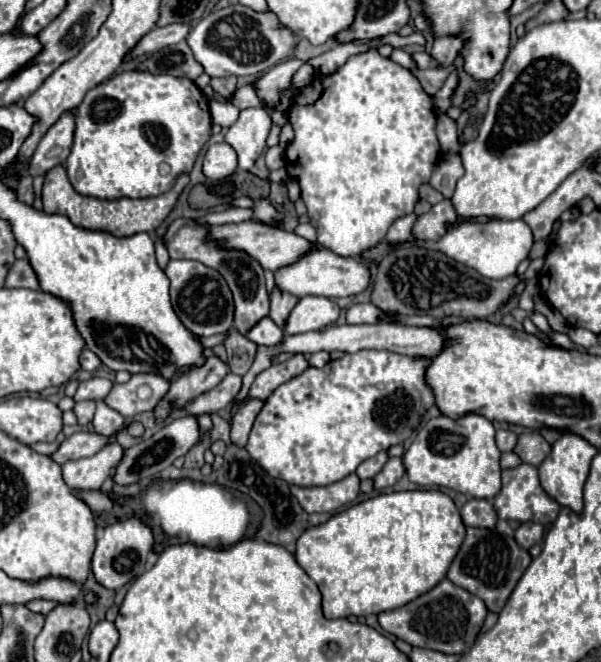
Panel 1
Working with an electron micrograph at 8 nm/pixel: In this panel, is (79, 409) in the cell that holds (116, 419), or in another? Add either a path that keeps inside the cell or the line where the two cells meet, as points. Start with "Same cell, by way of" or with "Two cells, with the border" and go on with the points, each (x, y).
Two cells, with the border (92, 423), (95, 414), (96, 403)

